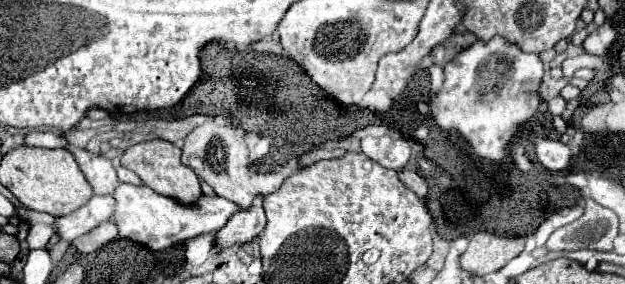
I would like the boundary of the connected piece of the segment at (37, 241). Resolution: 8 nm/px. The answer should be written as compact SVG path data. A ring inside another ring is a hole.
M16 209L20 221L28 223L28 247L30 249L44 249L54 233L54 217L48 213L38 213L32 209Z

